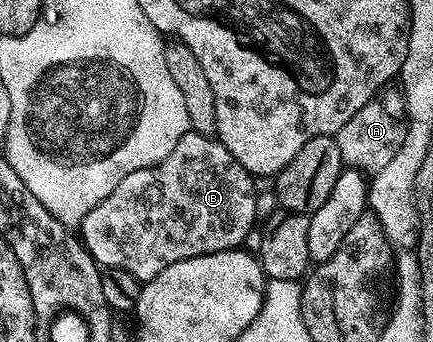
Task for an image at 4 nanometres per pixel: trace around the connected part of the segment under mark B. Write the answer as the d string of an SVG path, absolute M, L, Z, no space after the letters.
M190 130L187 134L183 134L183 138L179 138L179 142L175 142L175 150L171 150L171 154L167 154L167 158L163 158L163 162L159 162L153 168L140 168L135 170L135 174L127 174L127 178L123 178L123 182L119 182L119 186L115 186L115 190L111 190L111 194L107 194L107 198L103 198L103 202L99 202L99 206L95 206L95 210L91 210L91 214L83 217L79 225L79 239L91 254L94 262L102 269L121 269L127 274L133 275L136 280L144 282L155 278L155 274L159 274L159 270L167 270L167 266L171 266L175 262L183 262L187 258L195 258L203 254L215 254L223 250L241 248L244 245L244 240L249 236L249 231L253 228L253 223L258 223L259 220L256 212L258 189L254 177L250 176L249 171L233 157L231 150L227 150L227 146L223 146L221 141L214 137L204 136Z

